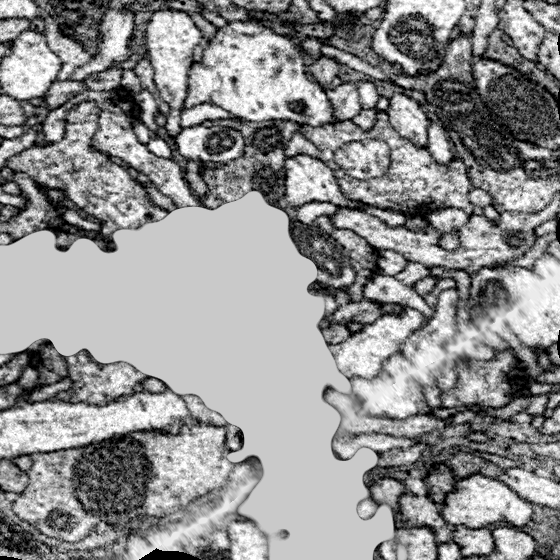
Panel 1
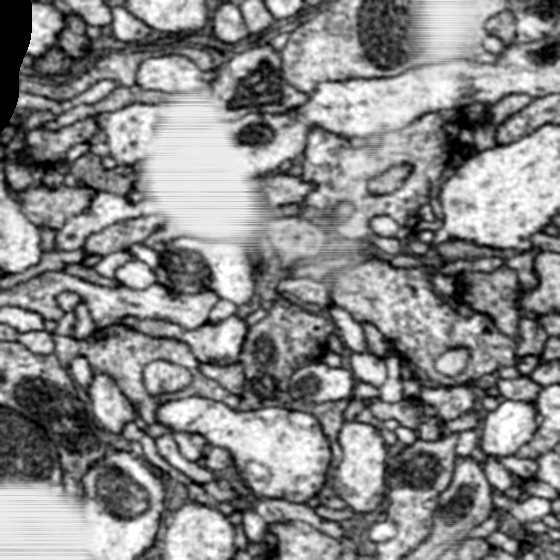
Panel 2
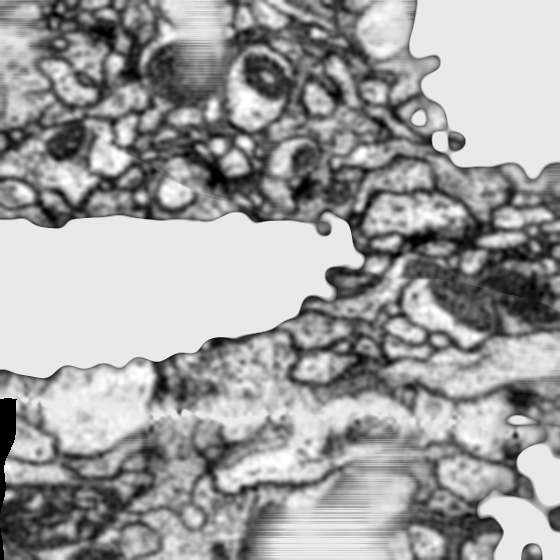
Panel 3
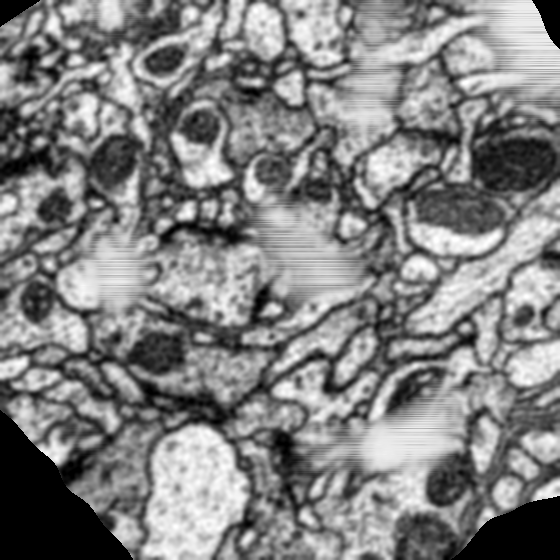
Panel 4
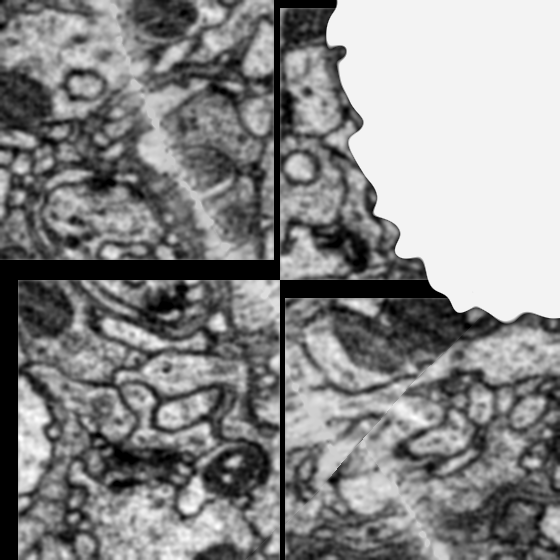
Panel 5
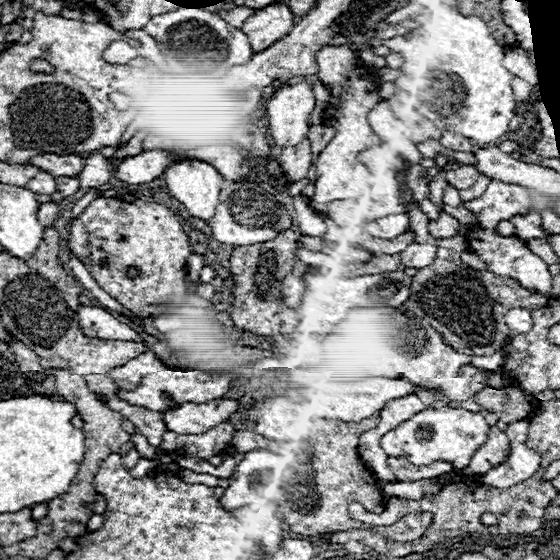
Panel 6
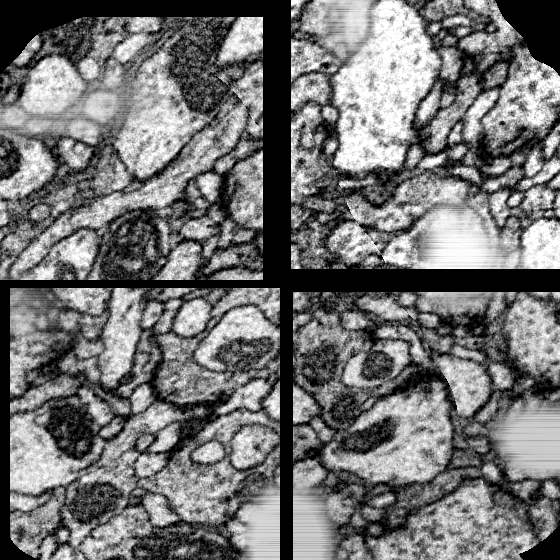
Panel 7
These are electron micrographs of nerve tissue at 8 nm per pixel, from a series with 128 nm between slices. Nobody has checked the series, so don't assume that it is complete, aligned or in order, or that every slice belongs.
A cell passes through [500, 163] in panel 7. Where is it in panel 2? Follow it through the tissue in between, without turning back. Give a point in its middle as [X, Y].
[398, 300]

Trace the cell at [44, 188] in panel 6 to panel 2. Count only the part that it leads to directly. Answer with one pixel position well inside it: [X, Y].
[467, 441]

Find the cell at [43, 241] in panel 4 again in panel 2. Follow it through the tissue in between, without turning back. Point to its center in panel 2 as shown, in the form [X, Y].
[556, 470]

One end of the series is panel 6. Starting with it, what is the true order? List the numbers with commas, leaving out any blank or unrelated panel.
6, 5, 4, 3, 2, 1, 7

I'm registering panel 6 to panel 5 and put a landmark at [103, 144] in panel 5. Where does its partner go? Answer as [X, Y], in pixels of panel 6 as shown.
[132, 164]

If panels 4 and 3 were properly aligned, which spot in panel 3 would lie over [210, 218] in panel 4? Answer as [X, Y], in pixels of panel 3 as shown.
[231, 164]

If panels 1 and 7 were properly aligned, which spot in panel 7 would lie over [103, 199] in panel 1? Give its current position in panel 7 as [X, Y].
[400, 200]

